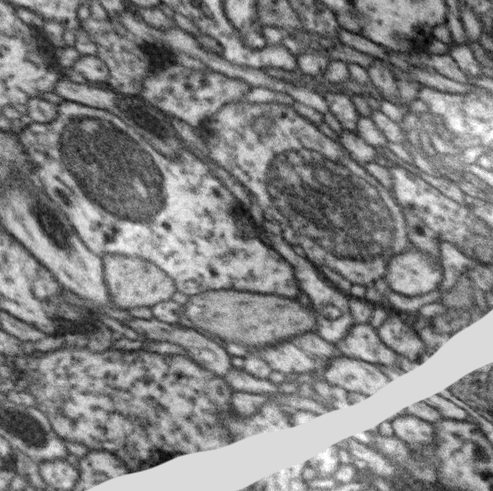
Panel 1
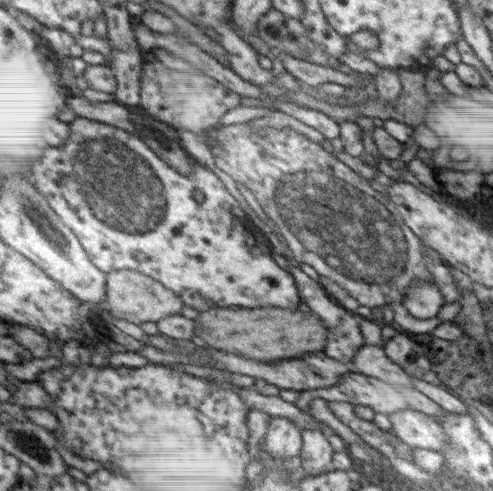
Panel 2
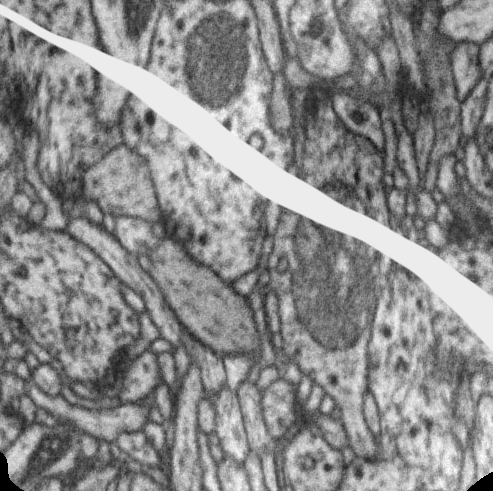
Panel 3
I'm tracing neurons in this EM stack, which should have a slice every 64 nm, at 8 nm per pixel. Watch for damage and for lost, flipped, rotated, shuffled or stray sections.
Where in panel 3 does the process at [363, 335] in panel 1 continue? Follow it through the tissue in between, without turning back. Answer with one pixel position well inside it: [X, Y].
[249, 398]

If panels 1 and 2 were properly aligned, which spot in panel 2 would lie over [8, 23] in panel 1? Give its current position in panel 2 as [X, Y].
[12, 32]

